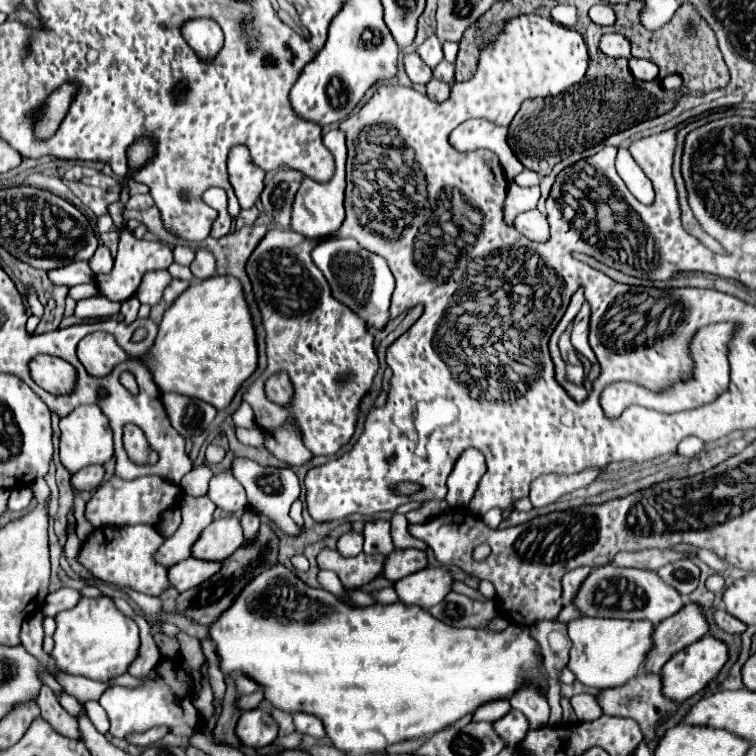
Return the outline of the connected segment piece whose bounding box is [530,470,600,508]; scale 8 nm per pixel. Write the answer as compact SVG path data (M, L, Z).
M584 470L580 474L574 476L556 476L556 474L546 474L542 478L538 478L532 484L530 490L530 502L534 508L542 508L546 504L556 502L560 496L574 492L578 488L588 486L590 482L594 482L594 478L600 474L600 470Z

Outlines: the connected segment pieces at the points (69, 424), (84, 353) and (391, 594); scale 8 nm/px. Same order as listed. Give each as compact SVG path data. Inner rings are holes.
M96 404L90 406L78 406L76 410L72 410L66 418L60 418L60 462L64 464L64 468L74 474L86 466L92 464L106 464L112 454L112 430L108 426L108 418L102 414L102 410Z
M94 332L80 340L78 358L92 376L106 376L116 364L129 358L116 344L116 340L106 332Z
M388 586L388 588L380 588L380 590L374 590L372 596L374 596L374 600L380 602L380 604L392 604L392 602L398 600L394 588L390 588L390 586Z

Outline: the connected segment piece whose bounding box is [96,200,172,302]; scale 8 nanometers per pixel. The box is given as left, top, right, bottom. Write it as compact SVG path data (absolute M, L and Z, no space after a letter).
M122 200L108 204L108 212L112 212L110 216L112 216L112 220L114 220L118 232L120 232L118 254L116 254L112 272L106 274L106 276L96 276L96 284L98 284L98 290L100 290L106 298L110 298L110 300L114 300L114 302L124 302L124 300L128 300L128 298L134 294L134 290L138 288L138 284L140 284L144 272L148 272L148 270L162 270L162 268L168 268L168 266L172 264L172 250L170 250L168 244L138 240L138 238L134 238L128 230L122 230L122 228L126 228L126 224L124 224L122 214L116 214L116 210L124 210L124 202L122 202Z

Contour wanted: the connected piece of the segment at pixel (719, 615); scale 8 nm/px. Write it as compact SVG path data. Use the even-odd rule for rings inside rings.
M716 610L714 612L714 622L718 624L718 628L722 628L728 634L742 634L746 630L746 624L736 620L734 616L730 616L726 610Z

